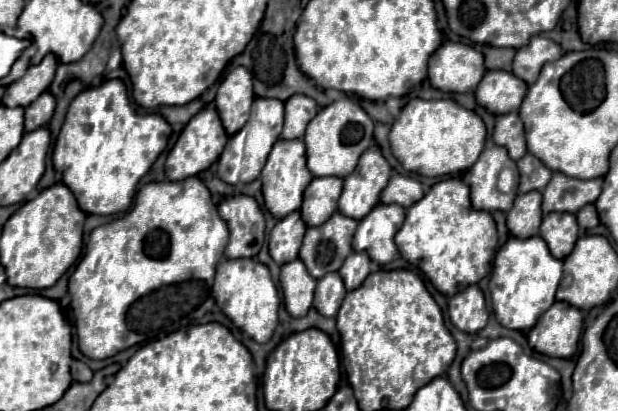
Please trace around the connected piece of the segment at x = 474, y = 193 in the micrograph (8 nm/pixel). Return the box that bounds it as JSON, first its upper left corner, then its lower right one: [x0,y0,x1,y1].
[464,146,515,212]

